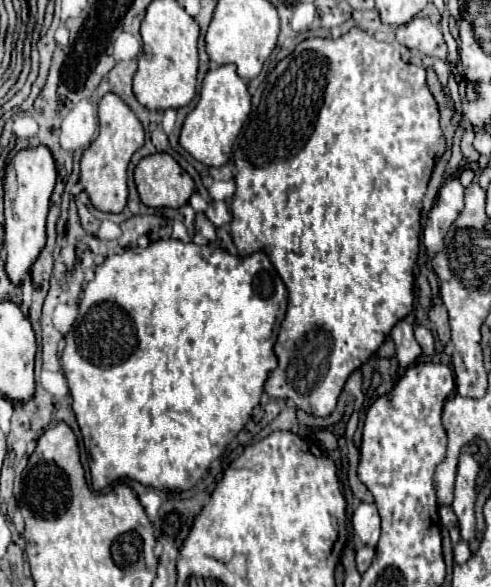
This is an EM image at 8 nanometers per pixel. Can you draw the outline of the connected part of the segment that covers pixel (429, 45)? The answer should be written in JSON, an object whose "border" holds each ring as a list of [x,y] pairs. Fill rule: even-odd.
{"border":[[[414,18],[410,24],[398,26],[396,40],[406,48],[416,48],[424,56],[446,60],[444,36],[428,18]]]}

